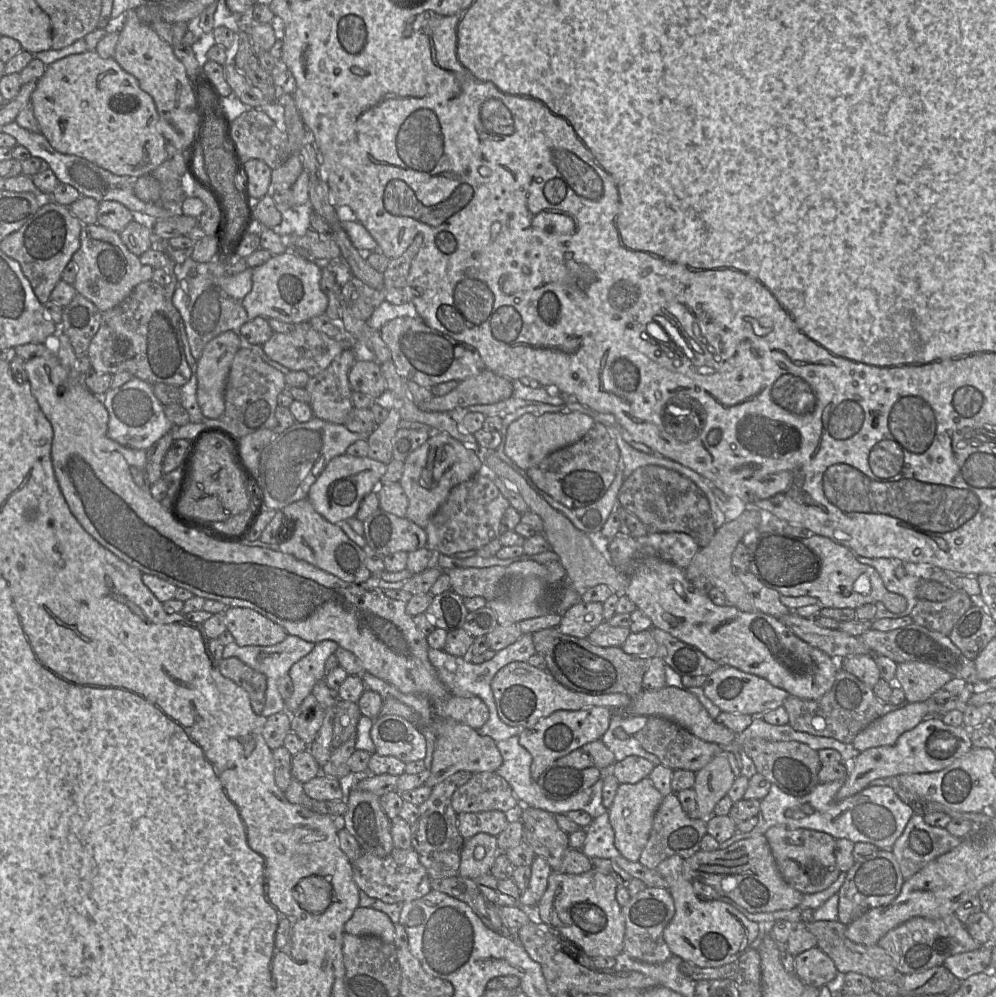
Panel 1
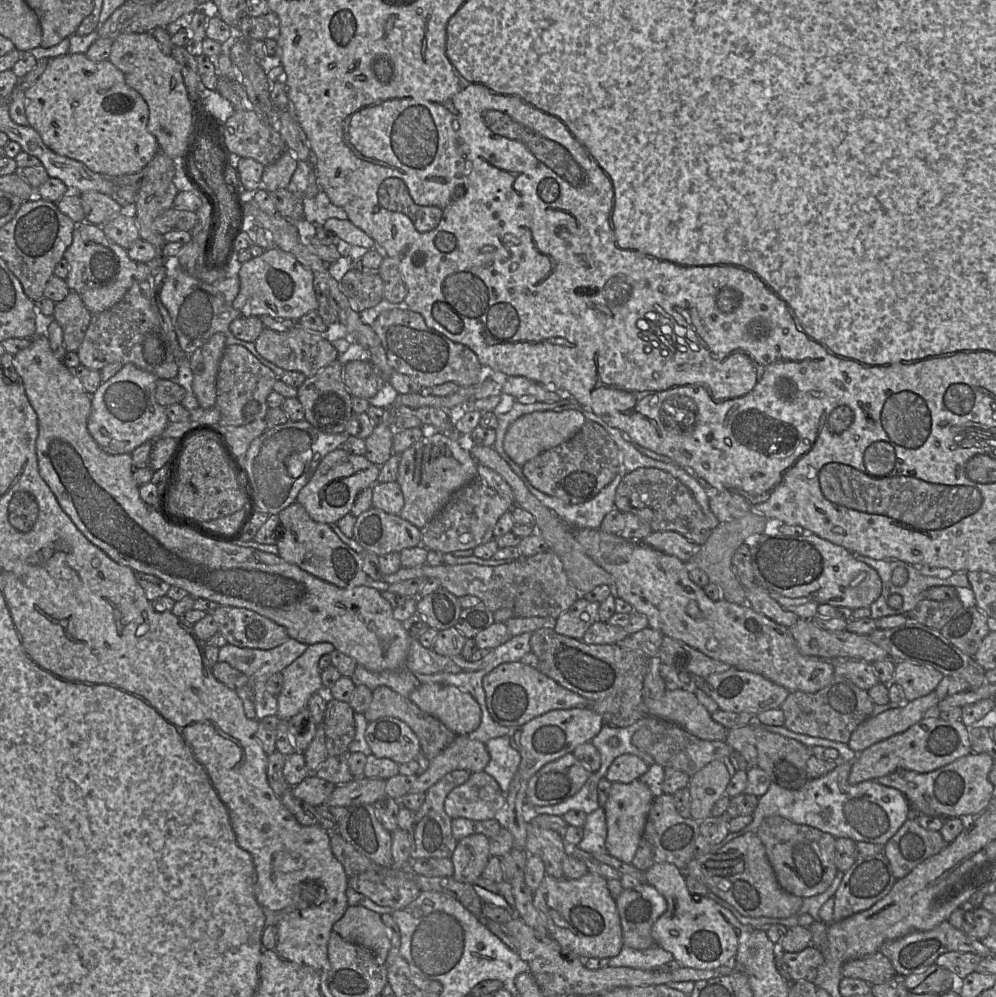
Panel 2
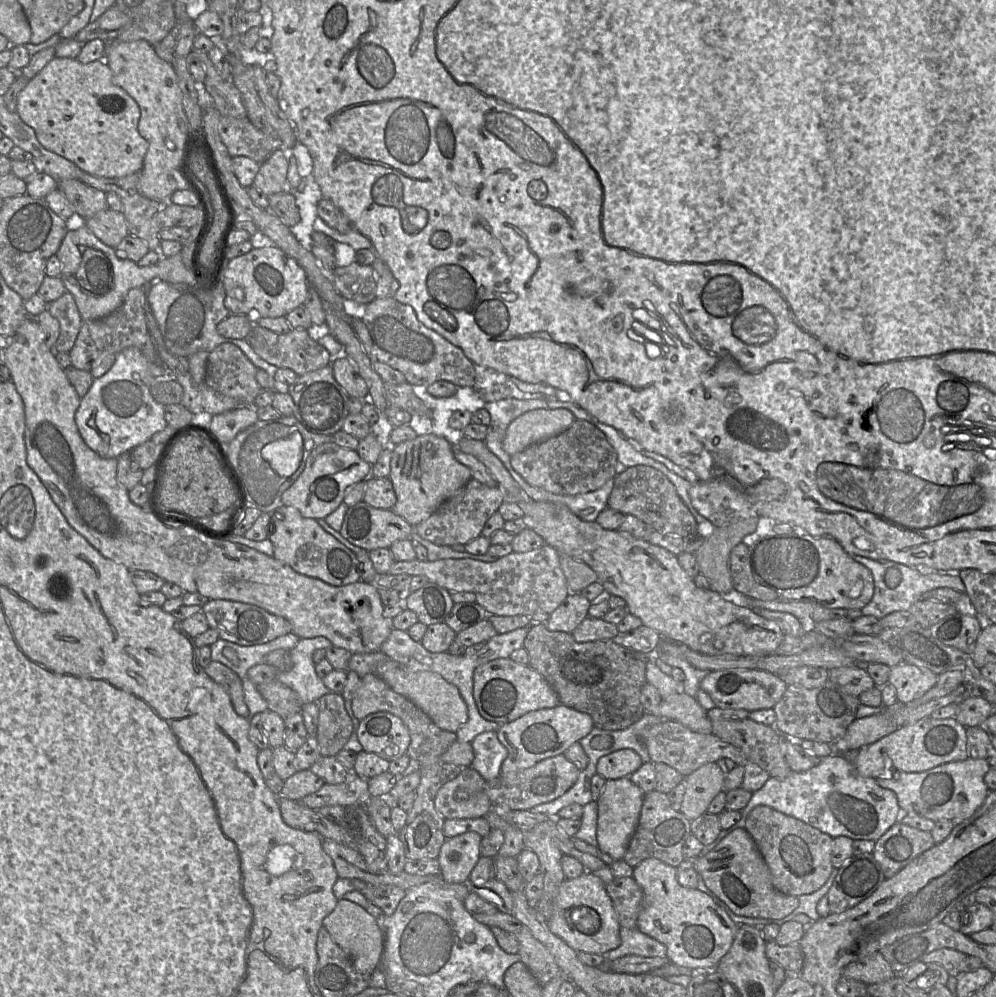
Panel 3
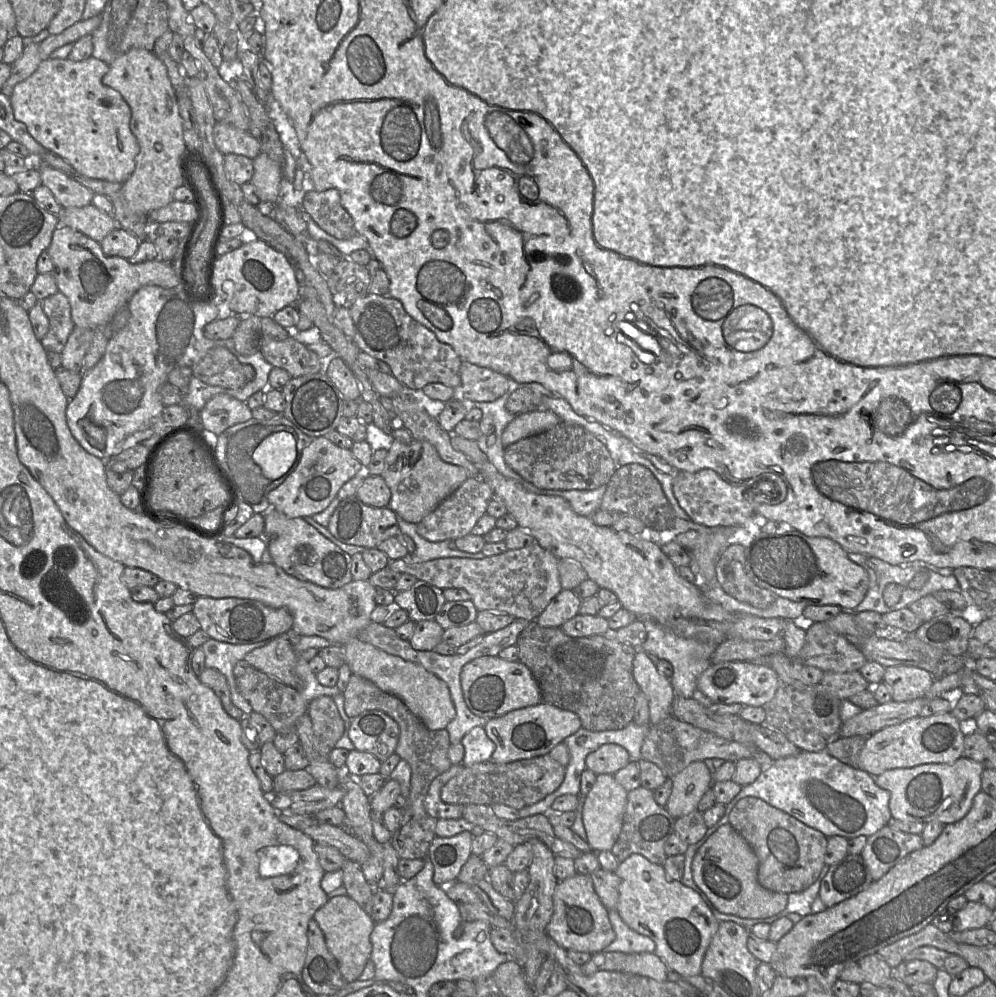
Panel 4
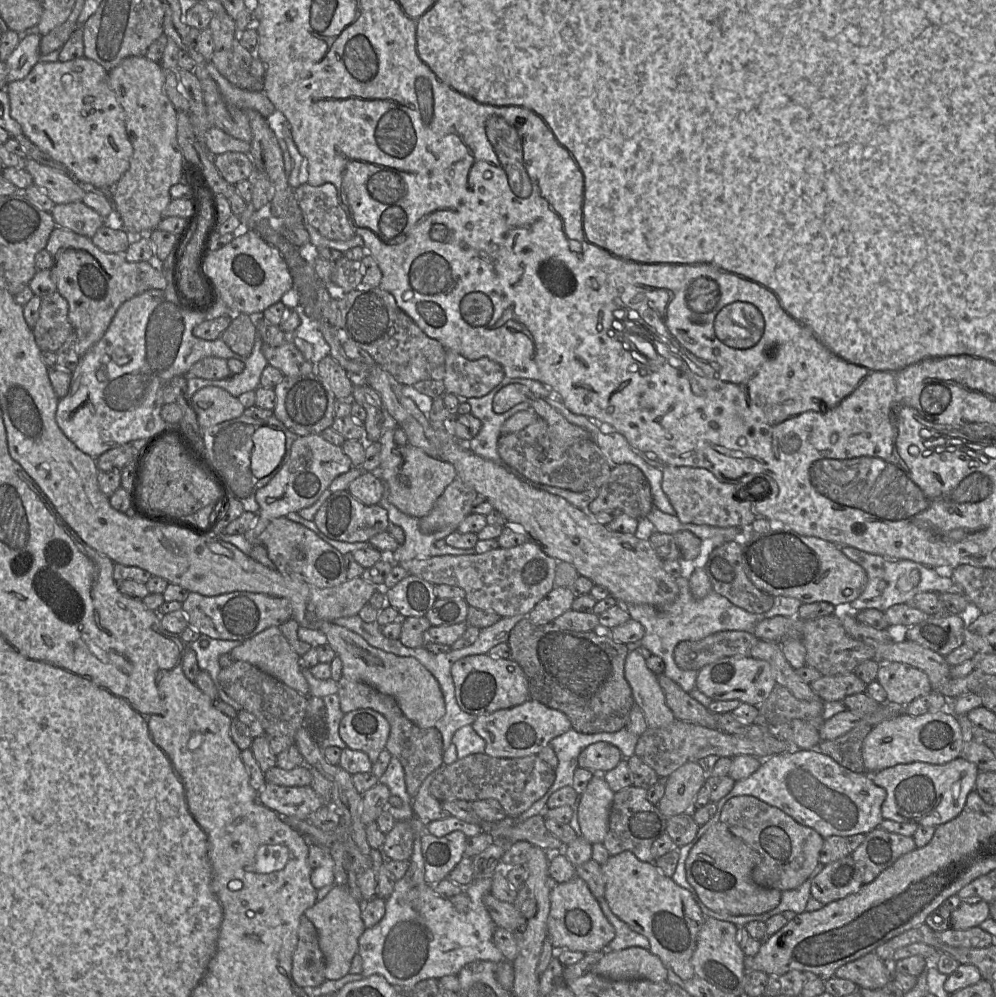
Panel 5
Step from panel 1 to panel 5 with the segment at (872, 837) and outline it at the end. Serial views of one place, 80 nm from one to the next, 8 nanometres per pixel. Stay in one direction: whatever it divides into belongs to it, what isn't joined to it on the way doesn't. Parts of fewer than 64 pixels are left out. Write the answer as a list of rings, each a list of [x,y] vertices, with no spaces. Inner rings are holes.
[[[791,749],[762,760],[757,771],[746,779],[736,781],[733,789],[715,803],[717,811],[721,811],[729,799],[742,795],[754,796],[779,808],[799,824],[814,829],[826,839],[831,836],[848,837],[855,834],[867,834],[879,827],[884,820],[881,807],[887,793],[884,788],[872,781],[871,775],[853,772],[817,749]]]

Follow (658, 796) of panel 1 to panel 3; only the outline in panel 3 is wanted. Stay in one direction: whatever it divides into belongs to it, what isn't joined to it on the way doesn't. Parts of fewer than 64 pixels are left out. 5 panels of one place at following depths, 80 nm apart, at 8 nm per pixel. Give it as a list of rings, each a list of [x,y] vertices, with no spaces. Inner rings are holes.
[[[629,777],[606,780],[604,789],[596,800],[597,847],[615,860],[623,860],[629,842],[638,826],[645,793]]]

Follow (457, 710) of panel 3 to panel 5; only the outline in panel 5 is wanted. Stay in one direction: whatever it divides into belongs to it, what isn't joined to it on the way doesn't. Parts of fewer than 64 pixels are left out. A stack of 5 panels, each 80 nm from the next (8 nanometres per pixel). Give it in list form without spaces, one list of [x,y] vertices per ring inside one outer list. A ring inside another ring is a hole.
[[[330,622],[323,623],[319,631],[327,637],[327,644],[342,661],[342,678],[364,682],[393,697],[405,716],[420,728],[435,727],[445,715],[445,702],[439,682],[417,659],[373,647],[360,635]]]

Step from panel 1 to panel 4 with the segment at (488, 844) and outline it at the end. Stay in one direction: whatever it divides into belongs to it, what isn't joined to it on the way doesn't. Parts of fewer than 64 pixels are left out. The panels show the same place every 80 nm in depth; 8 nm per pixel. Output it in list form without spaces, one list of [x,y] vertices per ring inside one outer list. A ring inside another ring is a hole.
[[[468,831],[452,837],[435,837],[431,842],[427,858],[434,869],[433,880],[439,886],[446,886],[454,881],[472,855],[474,835]]]

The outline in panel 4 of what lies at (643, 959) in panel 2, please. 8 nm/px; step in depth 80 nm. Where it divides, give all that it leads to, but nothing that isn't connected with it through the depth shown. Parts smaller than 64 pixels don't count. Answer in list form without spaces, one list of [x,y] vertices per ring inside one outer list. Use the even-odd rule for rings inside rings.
[[[608,910],[608,917],[615,932],[615,939],[604,951],[623,953],[655,952],[655,942],[650,937],[631,929],[622,920],[617,910]]]

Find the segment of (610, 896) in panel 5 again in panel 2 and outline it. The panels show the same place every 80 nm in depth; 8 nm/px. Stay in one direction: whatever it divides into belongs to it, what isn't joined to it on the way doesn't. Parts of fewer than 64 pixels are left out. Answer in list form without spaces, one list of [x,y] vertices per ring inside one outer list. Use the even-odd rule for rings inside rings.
[[[656,863],[644,871],[645,883],[655,887],[666,899],[666,911],[655,921],[651,935],[655,943],[670,952],[675,961],[683,967],[695,969],[715,969],[726,964],[732,964],[740,943],[754,929],[742,924],[728,909],[706,896],[691,894],[687,888],[685,874],[674,864]]]

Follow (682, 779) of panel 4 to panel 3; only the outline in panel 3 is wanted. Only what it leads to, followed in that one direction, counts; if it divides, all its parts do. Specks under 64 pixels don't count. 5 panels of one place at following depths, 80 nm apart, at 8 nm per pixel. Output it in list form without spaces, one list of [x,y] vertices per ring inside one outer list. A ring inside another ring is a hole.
[[[717,762],[706,763],[688,776],[685,776],[683,779],[685,795],[680,812],[691,821],[707,813],[707,809],[713,798],[723,790],[724,779],[725,774]]]

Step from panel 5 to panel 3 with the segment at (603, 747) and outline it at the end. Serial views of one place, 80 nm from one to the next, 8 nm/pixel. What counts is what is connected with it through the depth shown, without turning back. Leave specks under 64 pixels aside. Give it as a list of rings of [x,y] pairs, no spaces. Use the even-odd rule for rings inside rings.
[[[619,749],[601,757],[596,770],[606,780],[629,777],[643,764],[641,757],[632,749]]]

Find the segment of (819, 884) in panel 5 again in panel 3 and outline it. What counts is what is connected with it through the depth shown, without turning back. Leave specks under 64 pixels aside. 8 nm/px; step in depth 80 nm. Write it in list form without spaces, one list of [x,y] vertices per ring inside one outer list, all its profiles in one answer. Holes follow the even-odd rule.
[[[872,853],[853,854],[837,869],[826,896],[831,914],[841,913],[871,896],[886,879]]]

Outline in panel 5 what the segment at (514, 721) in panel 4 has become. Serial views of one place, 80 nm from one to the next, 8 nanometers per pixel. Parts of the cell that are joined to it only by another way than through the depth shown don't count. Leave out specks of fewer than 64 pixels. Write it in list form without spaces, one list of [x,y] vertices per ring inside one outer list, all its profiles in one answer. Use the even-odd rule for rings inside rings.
[[[531,699],[512,708],[479,715],[471,726],[485,740],[485,753],[497,758],[537,755],[552,739],[572,729],[564,713]]]

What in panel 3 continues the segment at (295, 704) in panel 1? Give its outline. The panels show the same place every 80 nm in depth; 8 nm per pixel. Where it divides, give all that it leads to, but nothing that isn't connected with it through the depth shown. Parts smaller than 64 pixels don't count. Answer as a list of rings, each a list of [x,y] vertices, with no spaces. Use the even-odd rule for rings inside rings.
[[[325,637],[300,638],[290,651],[291,668],[279,672],[277,680],[291,688],[301,699],[302,705],[316,702],[331,691],[324,685],[315,671],[313,653],[333,646]]]

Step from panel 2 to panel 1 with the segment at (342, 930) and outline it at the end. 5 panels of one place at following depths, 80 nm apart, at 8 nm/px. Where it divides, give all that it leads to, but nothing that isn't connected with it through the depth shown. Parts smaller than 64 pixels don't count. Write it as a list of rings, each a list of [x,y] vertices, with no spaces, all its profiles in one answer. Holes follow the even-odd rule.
[[[358,907],[346,922],[344,932],[350,935],[374,935],[387,943],[393,943],[395,924],[384,912]]]

